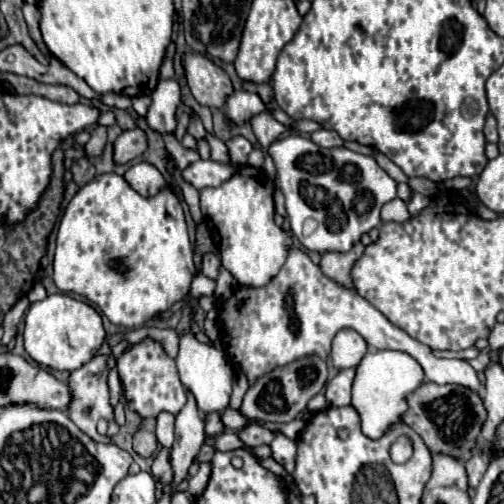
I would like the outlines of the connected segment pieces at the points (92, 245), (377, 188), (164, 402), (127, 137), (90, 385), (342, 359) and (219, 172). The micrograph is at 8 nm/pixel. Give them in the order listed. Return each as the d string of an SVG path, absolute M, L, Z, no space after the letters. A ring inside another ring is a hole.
M103 174L85 184L69 202L57 232L57 250L53 260L53 280L61 292L71 292L87 298L115 324L123 328L141 328L155 314L169 310L181 300L197 274L193 264L193 248L187 234L185 214L179 196L169 188L161 188L155 196L143 198L127 186L119 174ZM109 260L121 262L123 270L113 270Z
M291 134L287 138L281 138L273 142L267 150L275 162L277 176L275 186L285 196L287 216L291 224L293 236L299 240L301 246L313 252L349 252L355 242L359 242L361 234L367 234L371 228L377 228L381 224L381 208L383 204L397 198L397 182L389 178L389 174L375 162L371 156L363 156L357 152L351 152L347 148L319 148L309 138L303 138L299 134ZM313 220L315 228L311 234L305 234L305 222Z
M143 338L141 342L125 348L121 356L117 356L117 372L123 388L125 406L139 414L143 420L157 418L161 412L177 416L187 402L187 390L179 380L175 360L165 352L163 344L153 338Z
M139 128L127 130L123 132L115 144L113 144L113 162L119 164L127 164L131 160L135 160L137 156L141 156L147 148L147 140L145 140L145 132Z
M95 356L91 362L83 364L81 368L73 370L65 384L71 388L71 404L67 406L69 418L95 442L109 442L105 436L97 434L97 420L107 418L113 420L113 408L109 404L109 390L107 390L107 368L105 368L107 356Z
M343 328L337 332L333 338L333 352L331 352L331 362L337 370L343 368L353 368L359 364L359 360L367 354L367 342L363 336L359 336L351 328Z
M197 160L183 170L183 180L193 184L197 190L219 186L235 174L235 168L229 164L219 164L211 160Z

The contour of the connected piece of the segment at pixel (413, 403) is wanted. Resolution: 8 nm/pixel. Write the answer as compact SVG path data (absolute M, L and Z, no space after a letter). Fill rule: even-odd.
M425 382L411 392L411 396L407 396L407 412L399 420L411 426L425 440L431 454L445 452L465 462L471 456L471 448L477 444L485 416L487 412L479 394L455 384L439 386Z

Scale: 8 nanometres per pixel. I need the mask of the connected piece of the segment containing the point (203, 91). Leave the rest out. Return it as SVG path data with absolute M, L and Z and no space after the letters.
M185 54L185 74L189 90L201 106L221 108L225 98L233 92L229 76L203 54Z

